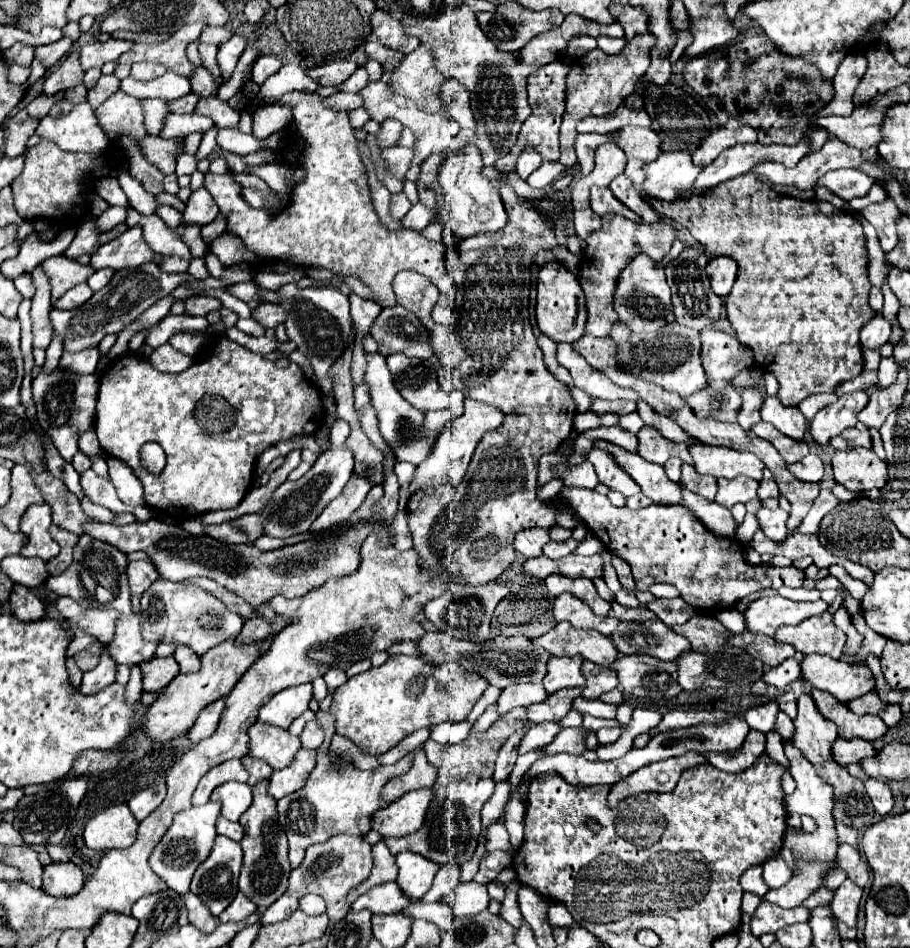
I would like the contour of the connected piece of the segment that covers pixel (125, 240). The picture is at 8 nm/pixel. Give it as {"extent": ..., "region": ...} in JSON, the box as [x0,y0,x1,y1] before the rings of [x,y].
{"extent":[91,225,155,271],"region":[[[137,225],[137,227],[129,227],[123,235],[99,247],[97,253],[91,257],[91,265],[95,269],[111,267],[119,271],[125,267],[137,267],[141,263],[149,263],[153,261],[153,255],[155,253],[143,241],[141,229]]]}

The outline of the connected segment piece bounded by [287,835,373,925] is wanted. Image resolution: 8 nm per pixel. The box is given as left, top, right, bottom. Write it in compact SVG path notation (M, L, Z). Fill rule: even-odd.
M339 835L339 837L333 837L331 841L311 845L311 849L307 849L303 863L291 871L287 891L317 893L327 905L327 915L329 915L331 925L335 925L347 915L347 909L349 909L343 897L347 895L347 891L353 889L353 885L359 885L359 881L365 881L369 877L371 865L373 865L371 845L365 839Z

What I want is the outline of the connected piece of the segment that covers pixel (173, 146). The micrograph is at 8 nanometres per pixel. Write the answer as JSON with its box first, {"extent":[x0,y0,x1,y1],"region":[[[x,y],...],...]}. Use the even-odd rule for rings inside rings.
{"extent":[139,135,183,175],"region":[[[145,135],[139,141],[139,147],[141,147],[141,155],[151,165],[155,165],[163,175],[171,175],[171,171],[175,171],[177,157],[183,153],[183,145],[176,138],[161,139],[161,137]]]}

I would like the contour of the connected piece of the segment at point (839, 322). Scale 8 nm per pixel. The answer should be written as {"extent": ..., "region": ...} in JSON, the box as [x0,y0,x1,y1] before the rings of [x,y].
{"extent":[651,173,875,405],"region":[[[753,173],[723,181],[703,195],[693,193],[687,201],[657,199],[651,207],[689,229],[709,257],[729,255],[737,261],[737,281],[725,297],[727,317],[735,337],[753,349],[755,365],[773,373],[781,383],[777,397],[783,405],[799,405],[813,393],[833,391],[835,385],[857,377],[863,371],[859,331],[875,315],[875,311],[867,303],[871,283],[867,277],[863,227],[849,211],[837,209],[827,201],[803,201],[779,195]]]}

